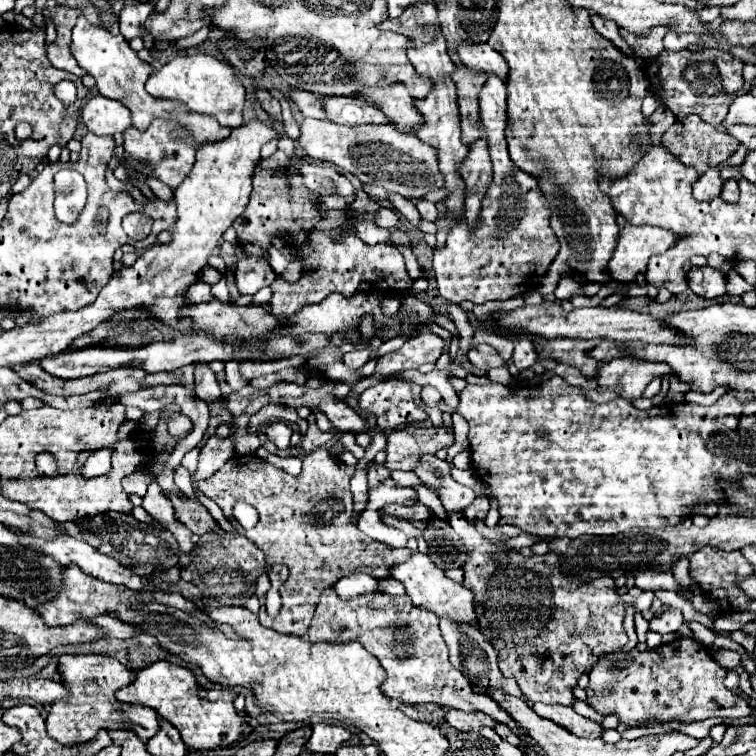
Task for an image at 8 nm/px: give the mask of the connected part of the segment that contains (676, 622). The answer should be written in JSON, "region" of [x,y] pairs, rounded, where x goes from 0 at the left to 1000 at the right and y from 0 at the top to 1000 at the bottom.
{"region":[[[881,806],[876,813],[865,816],[860,821],[860,835],[868,835],[868,837],[894,837],[899,829],[905,827],[905,819],[902,819],[902,808],[899,806]]]}

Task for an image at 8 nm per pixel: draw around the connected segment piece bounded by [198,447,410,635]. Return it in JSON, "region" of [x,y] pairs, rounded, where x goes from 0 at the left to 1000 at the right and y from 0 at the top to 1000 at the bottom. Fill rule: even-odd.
{"region":[[[421,591],[418,597],[402,602],[399,628],[394,631],[381,628],[376,620],[368,620],[349,607],[323,602],[302,610],[302,615],[296,615],[286,631],[265,636],[265,649],[286,663],[315,705],[328,710],[341,726],[349,729],[354,747],[373,745],[384,753],[378,771],[370,776],[373,806],[365,816],[357,816],[349,806],[349,790],[357,779],[357,766],[352,758],[341,763],[339,787],[347,798],[341,811],[347,827],[370,837],[405,840],[415,816],[418,795],[429,776],[442,774],[447,766],[468,755],[484,755],[495,766],[511,766],[516,761],[513,747],[540,739],[542,726],[513,726],[508,718],[484,710],[466,689],[468,657],[460,644],[466,626],[468,618],[437,607],[434,597]],[[315,660],[323,660],[341,676],[344,689],[339,700],[323,702],[307,684],[307,671]]]}

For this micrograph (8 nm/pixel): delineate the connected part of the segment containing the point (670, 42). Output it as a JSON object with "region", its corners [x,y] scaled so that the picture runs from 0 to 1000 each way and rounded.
{"region":[[[884,41],[878,49],[878,62],[884,67],[899,67],[899,65],[921,65],[918,60],[923,57],[921,46],[897,46],[892,41]]]}

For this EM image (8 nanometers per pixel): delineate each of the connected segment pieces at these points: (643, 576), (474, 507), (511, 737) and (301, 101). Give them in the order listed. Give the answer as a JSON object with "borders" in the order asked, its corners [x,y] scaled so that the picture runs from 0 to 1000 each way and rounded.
{"borders":[[[[849,755],[841,761],[841,776],[849,782],[892,782],[899,787],[899,776],[886,755]]],[[[630,657],[627,665],[619,668],[619,671],[614,673],[614,684],[616,684],[619,689],[624,689],[624,692],[627,692],[627,689],[638,689],[638,687],[643,684],[646,673],[648,673],[646,660],[635,660],[635,657]]],[[[661,956],[661,959],[656,959],[653,964],[656,964],[656,970],[659,970],[664,978],[669,978],[672,983],[677,983],[680,988],[683,988],[683,985],[688,988],[688,985],[693,983],[693,980],[690,980],[690,972],[685,975],[685,972],[683,972],[683,970],[680,970],[680,967],[672,962],[672,959],[664,959],[664,956]]],[[[384,118],[384,134],[389,142],[397,144],[402,155],[415,155],[415,157],[429,157],[429,147],[423,144],[421,128],[410,120],[397,120],[397,118]]]]}

